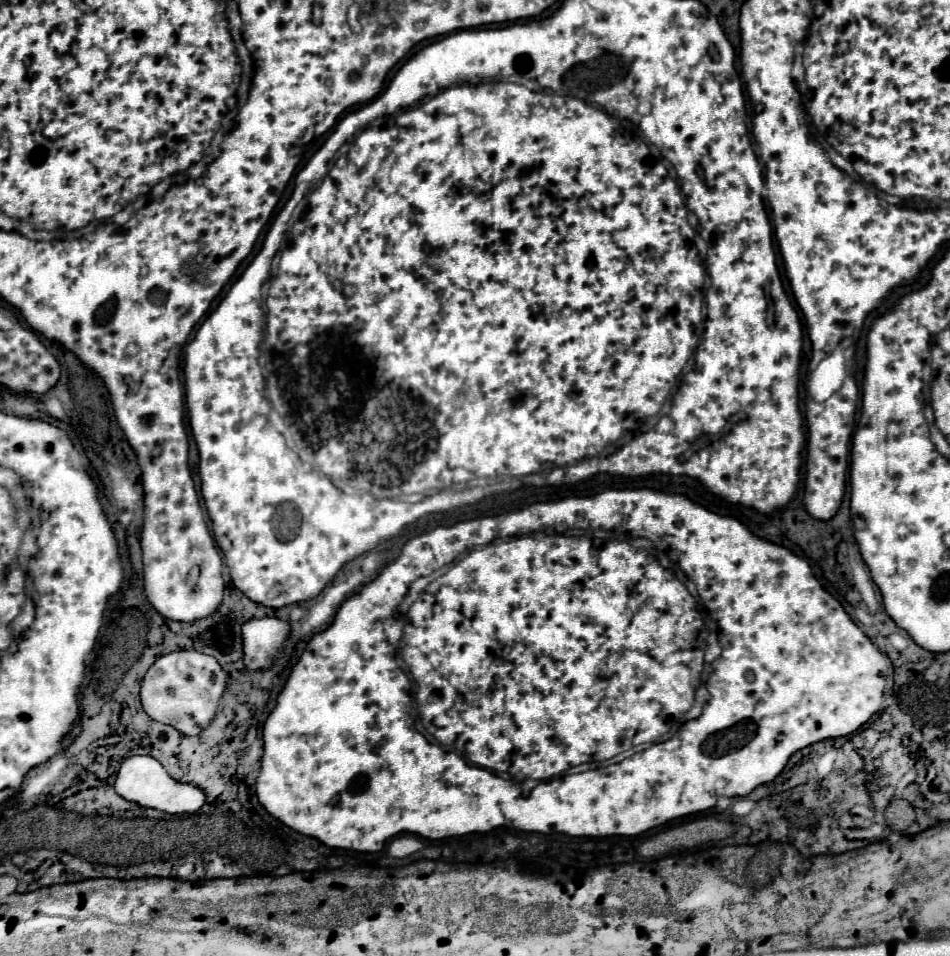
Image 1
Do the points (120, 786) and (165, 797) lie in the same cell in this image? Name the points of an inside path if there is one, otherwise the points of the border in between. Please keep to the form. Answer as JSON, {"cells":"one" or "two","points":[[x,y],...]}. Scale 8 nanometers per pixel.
{"cells":"one","points":[[142,789]]}

